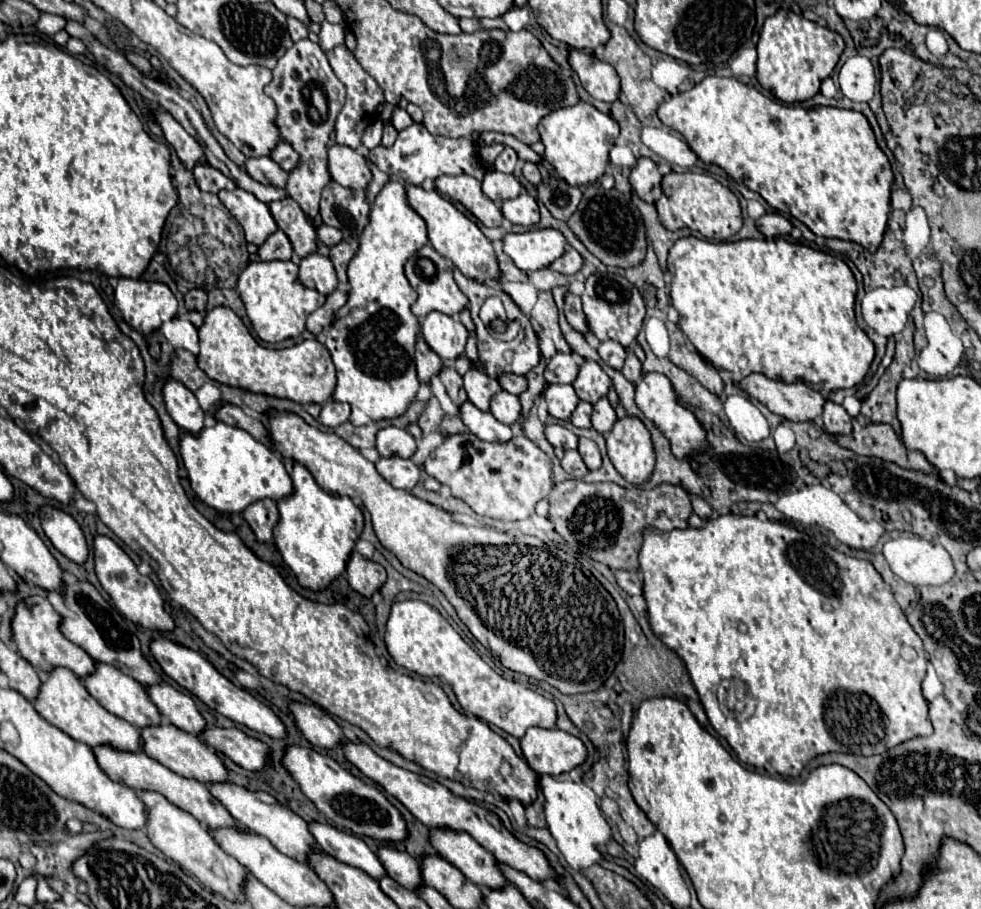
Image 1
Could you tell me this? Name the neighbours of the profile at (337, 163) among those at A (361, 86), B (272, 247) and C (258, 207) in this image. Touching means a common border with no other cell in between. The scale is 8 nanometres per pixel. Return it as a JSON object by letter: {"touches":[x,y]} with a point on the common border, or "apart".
{"A":{"touches":[347,146]},"B":"apart","C":"apart"}

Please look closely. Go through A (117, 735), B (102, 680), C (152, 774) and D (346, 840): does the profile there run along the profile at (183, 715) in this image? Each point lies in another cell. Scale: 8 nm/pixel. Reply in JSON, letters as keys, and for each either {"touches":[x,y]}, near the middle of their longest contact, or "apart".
{"A":"apart","B":{"touches":[154,704]},"C":"apart","D":"apart"}

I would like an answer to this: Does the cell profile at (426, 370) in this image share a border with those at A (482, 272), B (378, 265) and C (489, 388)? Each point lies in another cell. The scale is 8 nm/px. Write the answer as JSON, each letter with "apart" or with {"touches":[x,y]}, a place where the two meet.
{"A":"apart","B":{"touches":[414,358]},"C":"apart"}

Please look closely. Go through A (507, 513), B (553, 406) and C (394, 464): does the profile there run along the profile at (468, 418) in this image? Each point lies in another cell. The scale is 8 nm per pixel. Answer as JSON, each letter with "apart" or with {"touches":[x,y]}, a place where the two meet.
{"A":{"touches":[489,441]},"B":"apart","C":"apart"}

